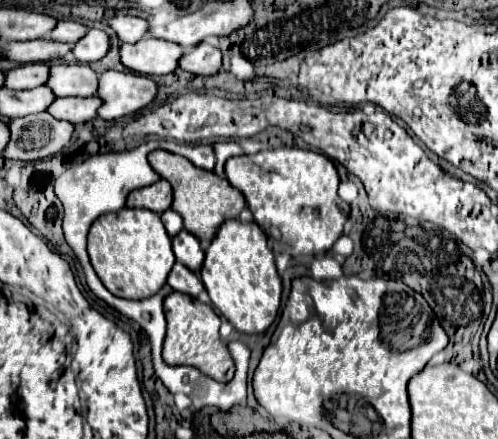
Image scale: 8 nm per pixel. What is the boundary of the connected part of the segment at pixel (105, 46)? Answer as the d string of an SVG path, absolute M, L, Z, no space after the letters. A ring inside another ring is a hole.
M90 29L86 37L74 45L72 55L78 63L92 63L106 57L108 51L110 51L110 35L102 29Z

